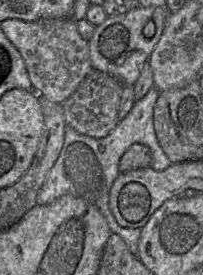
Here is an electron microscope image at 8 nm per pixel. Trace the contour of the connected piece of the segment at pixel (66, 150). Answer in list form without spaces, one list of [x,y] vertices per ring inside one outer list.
[[[153,86],[143,98],[134,103],[124,119],[119,121],[116,127],[104,138],[96,139],[79,134],[72,127],[66,125],[63,147],[38,192],[37,205],[49,204],[64,195],[82,198],[98,208],[105,217],[111,233],[121,237],[129,251],[137,257],[141,229],[123,228],[116,222],[109,208],[109,193],[113,182],[120,175],[119,161],[133,144],[142,144],[150,149],[151,164],[149,168],[163,171],[172,165],[157,141],[153,126],[154,105],[159,93],[160,91]]]

